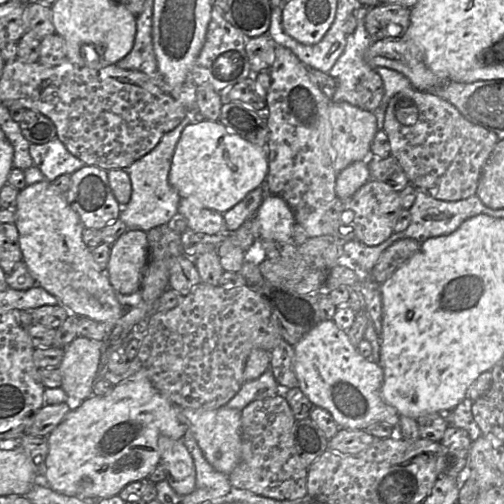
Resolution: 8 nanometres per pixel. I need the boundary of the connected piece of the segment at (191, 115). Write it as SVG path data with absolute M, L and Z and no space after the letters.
M196 108L189 110L180 124L165 133L149 153L125 169L131 179L132 193L129 202L122 206L119 219L128 229L143 230L147 233L156 226L167 224L178 213L181 197L168 181L173 154L184 128L189 124L196 124L203 120L203 116Z

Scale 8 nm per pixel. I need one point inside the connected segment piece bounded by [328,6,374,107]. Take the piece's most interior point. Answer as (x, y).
(351, 65)

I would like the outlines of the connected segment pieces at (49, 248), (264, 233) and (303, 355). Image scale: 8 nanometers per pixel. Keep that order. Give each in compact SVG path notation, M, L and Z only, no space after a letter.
M46 179L27 185L18 194L15 214L23 261L37 284L78 316L101 323L116 323L125 308L119 303L106 272L97 266L91 249L84 243L85 227L69 205L67 195Z
M277 195L264 197L255 212L258 225L258 239L284 242L292 239L296 223L289 205Z
M333 320L319 322L293 348L298 387L314 406L327 410L340 428L365 430L373 422L386 422L398 431L400 414L381 398L382 367L363 357Z

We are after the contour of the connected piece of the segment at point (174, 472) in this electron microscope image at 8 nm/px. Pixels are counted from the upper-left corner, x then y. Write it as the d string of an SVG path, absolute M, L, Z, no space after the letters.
M161 435L158 438L158 449L170 486L179 495L191 494L196 487L196 469L182 439L174 440Z

